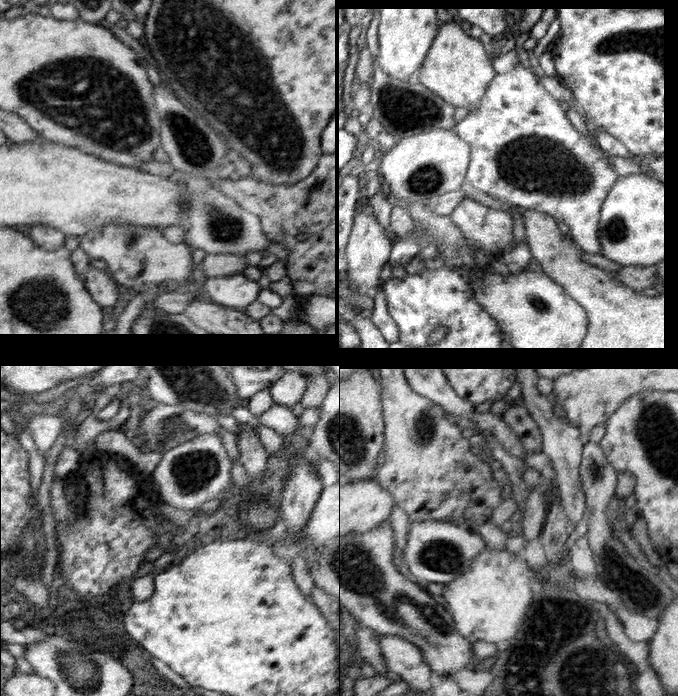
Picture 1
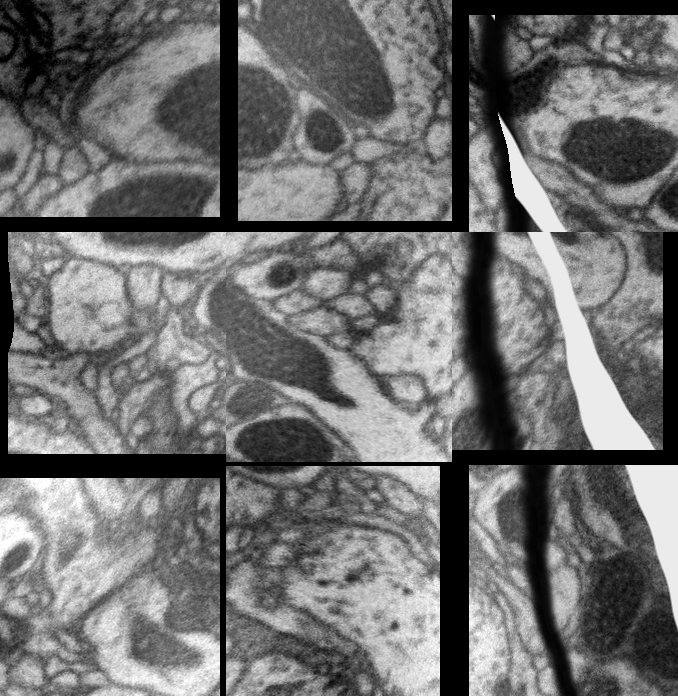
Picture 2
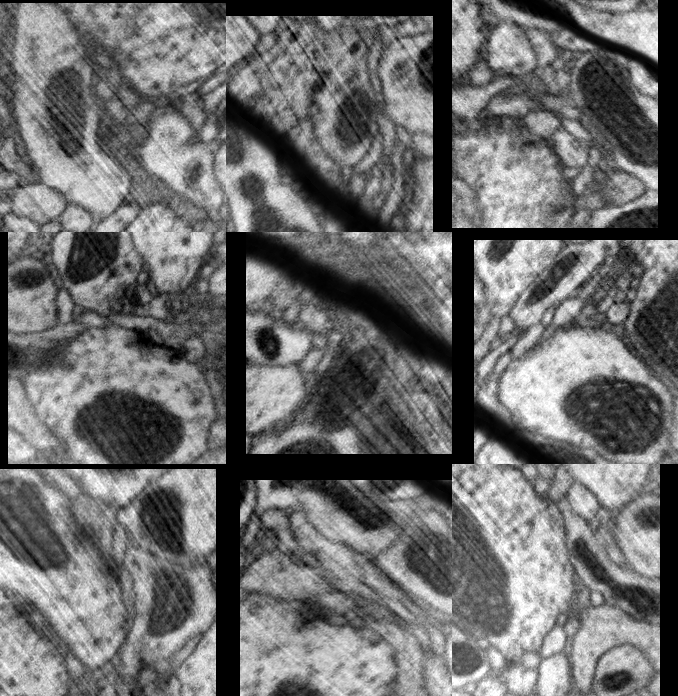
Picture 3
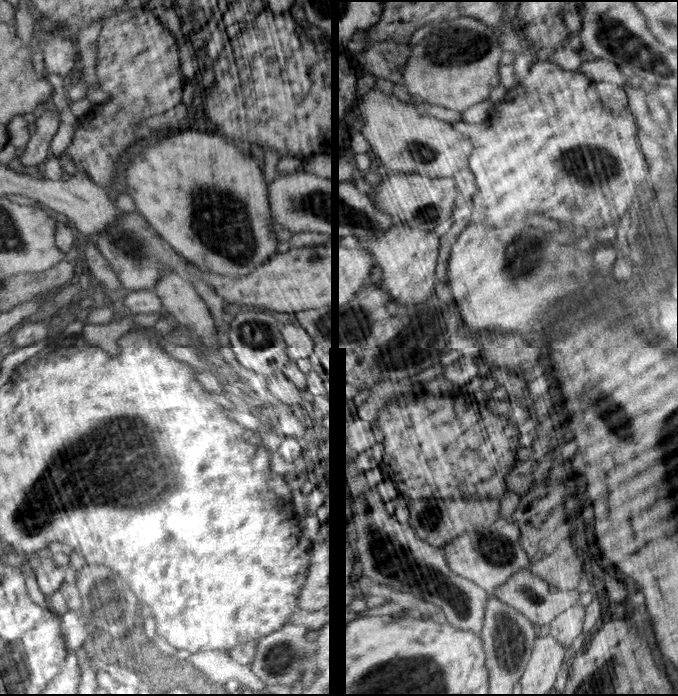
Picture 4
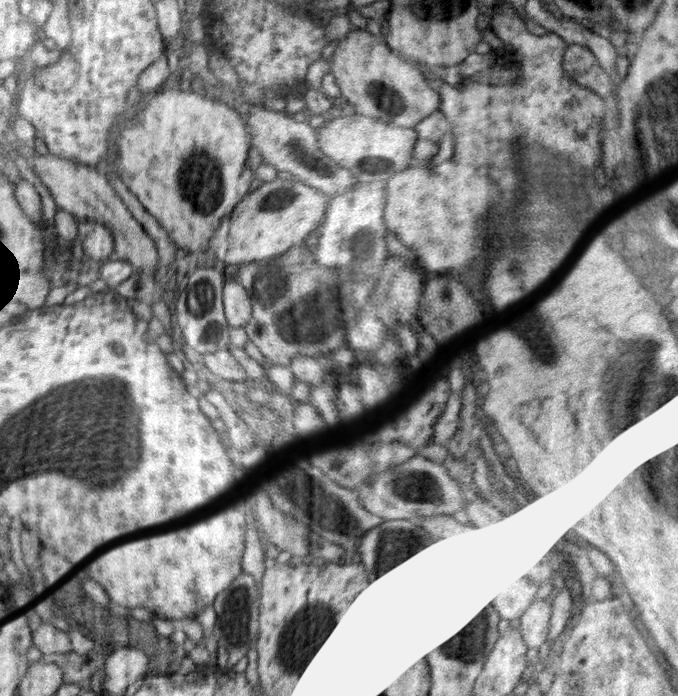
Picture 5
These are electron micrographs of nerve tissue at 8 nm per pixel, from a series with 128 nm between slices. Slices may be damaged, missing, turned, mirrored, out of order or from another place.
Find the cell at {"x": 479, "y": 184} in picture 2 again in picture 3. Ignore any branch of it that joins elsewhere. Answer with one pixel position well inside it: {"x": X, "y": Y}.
{"x": 599, "y": 630}

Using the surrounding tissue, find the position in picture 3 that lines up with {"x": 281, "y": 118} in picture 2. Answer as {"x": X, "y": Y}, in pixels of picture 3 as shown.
{"x": 644, "y": 417}

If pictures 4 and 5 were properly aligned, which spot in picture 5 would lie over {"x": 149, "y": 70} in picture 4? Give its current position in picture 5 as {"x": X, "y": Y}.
{"x": 125, "y": 21}

